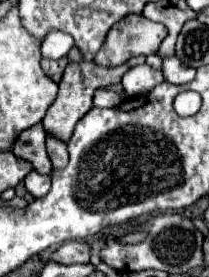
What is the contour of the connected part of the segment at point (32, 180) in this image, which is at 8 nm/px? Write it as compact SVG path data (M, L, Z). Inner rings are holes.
M32 171L32 173L28 173L28 175L26 175L24 183L26 183L28 193L30 193L32 197L36 197L36 199L38 199L38 197L44 197L44 195L50 191L52 179L50 179L50 175L40 175L40 173Z

